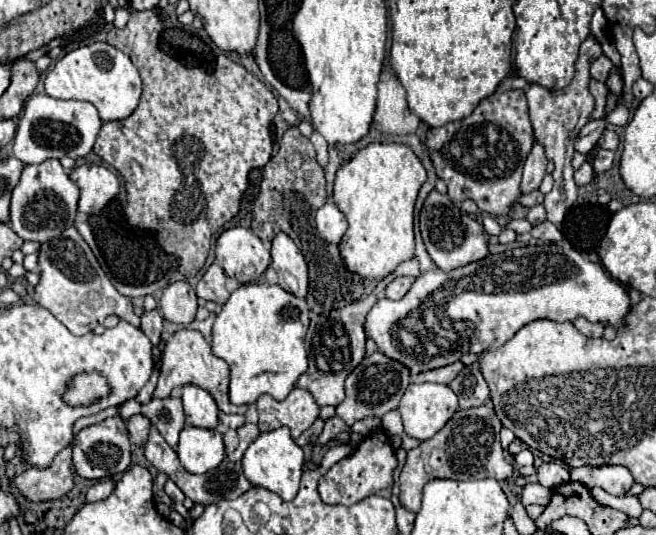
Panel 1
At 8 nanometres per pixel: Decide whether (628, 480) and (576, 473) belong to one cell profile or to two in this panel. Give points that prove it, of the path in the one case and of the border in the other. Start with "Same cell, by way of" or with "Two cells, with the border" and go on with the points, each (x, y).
Same cell, by way of (594, 480)

